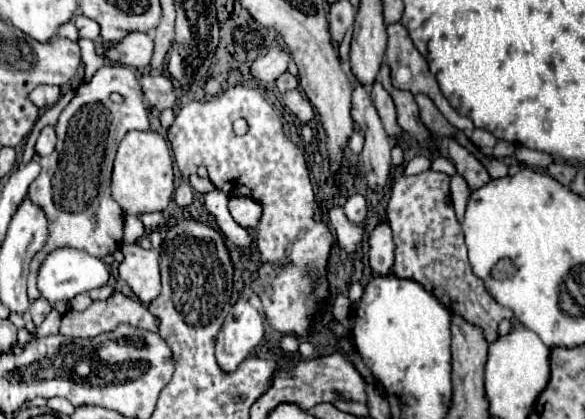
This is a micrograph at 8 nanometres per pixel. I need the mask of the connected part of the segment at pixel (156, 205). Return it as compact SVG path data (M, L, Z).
M130 131L118 145L114 159L112 199L124 209L126 215L142 215L164 211L172 199L174 191L174 171L168 143L154 131Z

